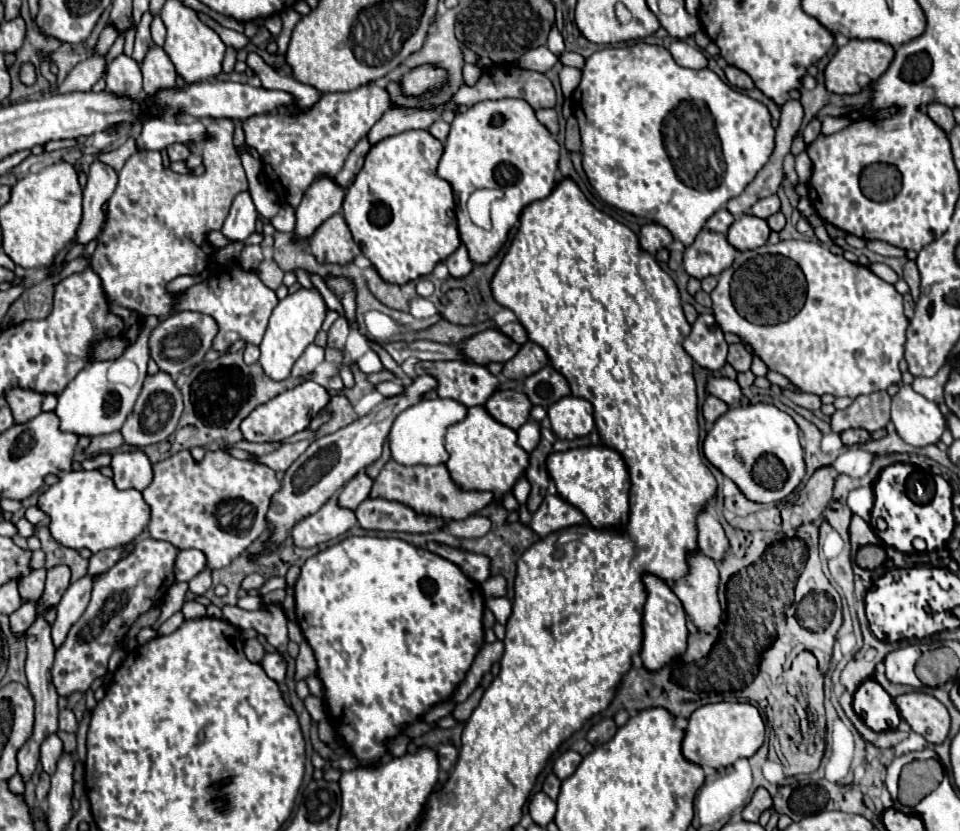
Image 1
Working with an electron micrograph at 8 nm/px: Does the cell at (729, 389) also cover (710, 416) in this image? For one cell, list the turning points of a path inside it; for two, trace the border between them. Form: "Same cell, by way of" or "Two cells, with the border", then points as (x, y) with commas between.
Two cells, with the border (708, 395), (716, 396), (719, 400), (725, 402), (725, 404), (728, 404), (728, 407), (730, 407), (730, 409)

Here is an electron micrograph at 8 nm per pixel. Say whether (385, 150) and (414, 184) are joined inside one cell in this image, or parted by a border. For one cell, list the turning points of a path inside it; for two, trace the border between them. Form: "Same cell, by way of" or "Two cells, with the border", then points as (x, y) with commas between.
Same cell, by way of (393, 166), (410, 185)

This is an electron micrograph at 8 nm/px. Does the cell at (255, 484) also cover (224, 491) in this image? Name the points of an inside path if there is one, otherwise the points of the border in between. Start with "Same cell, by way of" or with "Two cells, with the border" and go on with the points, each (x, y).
Same cell, by way of (245, 484)

